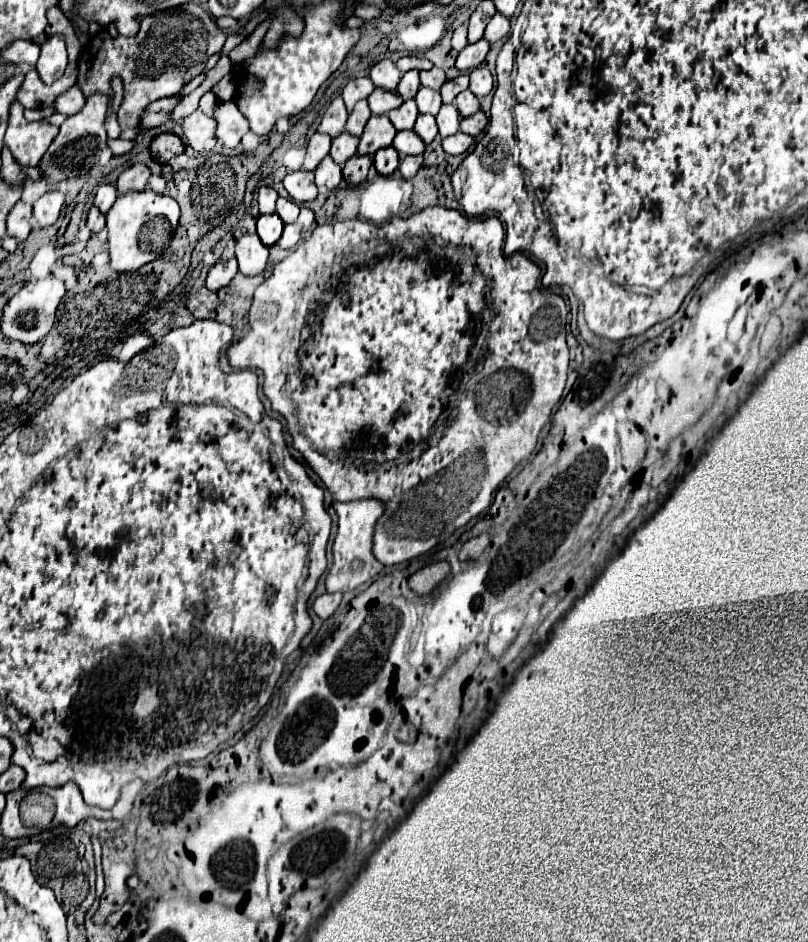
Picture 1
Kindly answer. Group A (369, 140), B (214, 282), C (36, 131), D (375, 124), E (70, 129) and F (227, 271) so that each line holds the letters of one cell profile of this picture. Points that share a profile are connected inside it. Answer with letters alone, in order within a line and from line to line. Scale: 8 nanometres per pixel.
A D
B F
C
E

